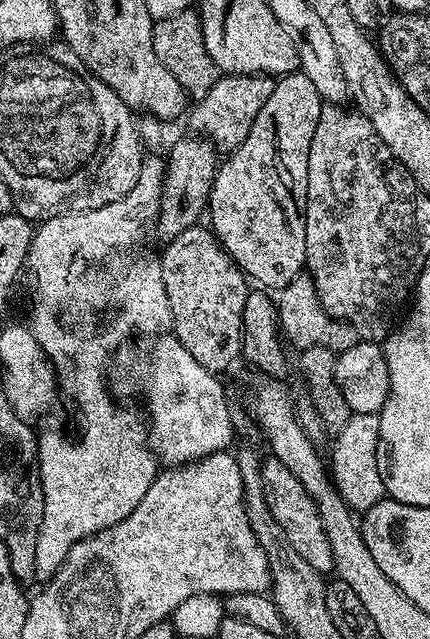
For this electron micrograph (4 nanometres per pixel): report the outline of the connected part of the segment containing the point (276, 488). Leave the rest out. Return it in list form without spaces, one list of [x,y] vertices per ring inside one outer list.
[[[274,458],[264,459],[261,471],[263,473],[263,496],[266,497],[267,505],[275,519],[275,528],[286,536],[288,544],[295,547],[297,554],[301,554],[305,562],[309,562],[314,572],[334,573],[333,547],[330,545],[325,522],[322,521],[322,515],[319,513],[319,507],[314,498],[281,461]]]

